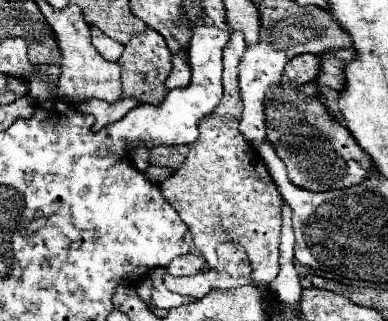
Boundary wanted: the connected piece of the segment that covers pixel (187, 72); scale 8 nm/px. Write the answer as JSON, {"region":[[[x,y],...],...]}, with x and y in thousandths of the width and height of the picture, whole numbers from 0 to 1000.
{"region":[[[472,156],[446,168],[446,218],[441,218],[436,243],[425,249],[425,274],[430,280],[466,274],[466,268],[487,262],[487,249],[492,249],[492,212],[487,212],[487,187],[477,174],[482,168],[472,168]]]}

